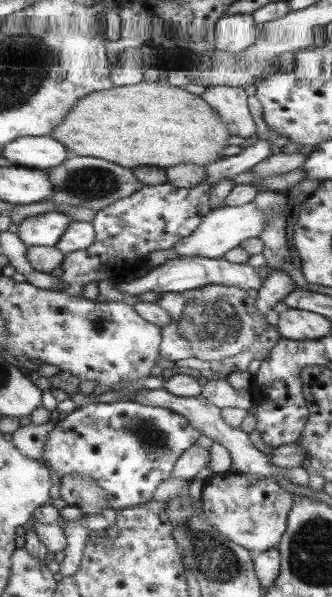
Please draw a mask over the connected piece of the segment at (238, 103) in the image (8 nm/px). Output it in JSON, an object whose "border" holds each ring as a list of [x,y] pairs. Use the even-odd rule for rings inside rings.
{"border":[[[212,86],[201,97],[219,114],[230,134],[242,138],[256,134],[256,122],[250,114],[244,87]]]}

